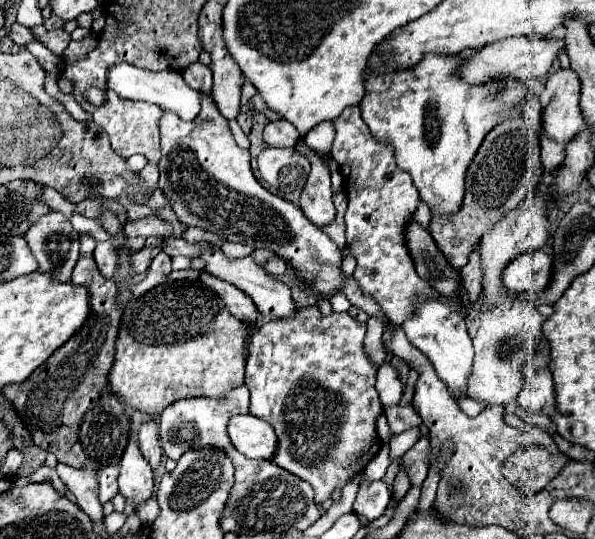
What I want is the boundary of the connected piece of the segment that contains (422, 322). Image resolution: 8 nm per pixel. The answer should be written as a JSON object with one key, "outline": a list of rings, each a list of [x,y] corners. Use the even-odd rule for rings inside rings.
{"outline":[[[414,295],[414,305],[410,317],[402,323],[402,329],[410,343],[418,347],[434,365],[436,375],[450,387],[452,395],[464,395],[466,393],[466,379],[470,375],[472,367],[472,341],[468,335],[466,319],[458,311],[454,311],[450,305],[446,305],[440,299],[428,299],[428,297],[418,297]]]}

